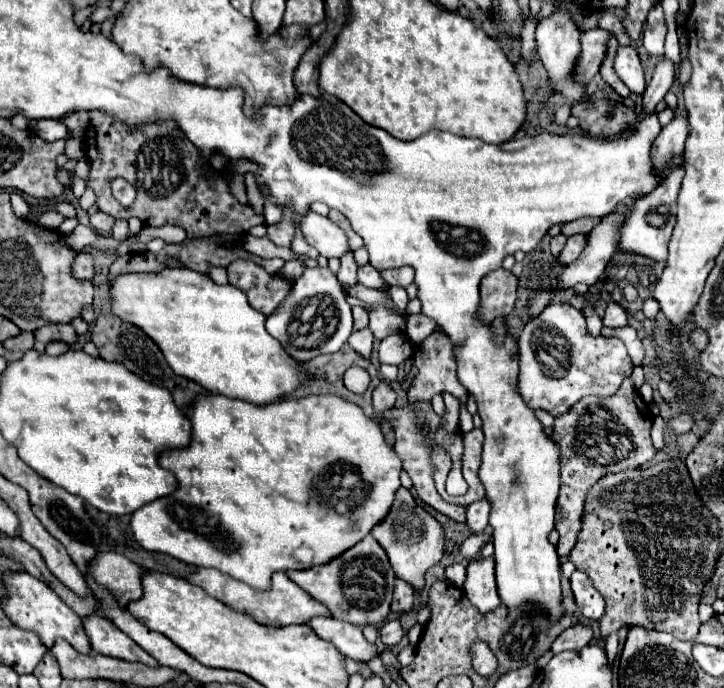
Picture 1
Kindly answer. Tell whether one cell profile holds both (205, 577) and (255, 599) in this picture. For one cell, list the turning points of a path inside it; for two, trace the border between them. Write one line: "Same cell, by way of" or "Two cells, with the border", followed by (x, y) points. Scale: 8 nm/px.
Same cell, by way of (230, 582)

